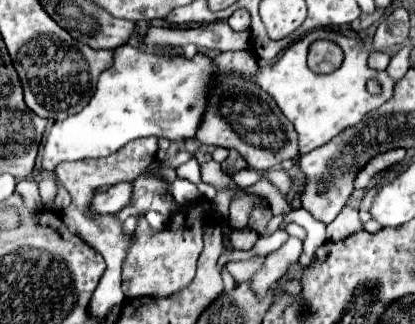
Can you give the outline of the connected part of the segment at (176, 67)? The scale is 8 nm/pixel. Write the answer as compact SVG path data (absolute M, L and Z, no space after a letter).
M127 44L113 52L115 62L99 76L89 104L49 128L41 160L45 172L55 172L57 164L65 160L109 156L127 142L145 136L163 136L169 140L195 136L205 112L209 82L217 74L211 58L205 54L197 54L193 60L183 56L151 56Z

